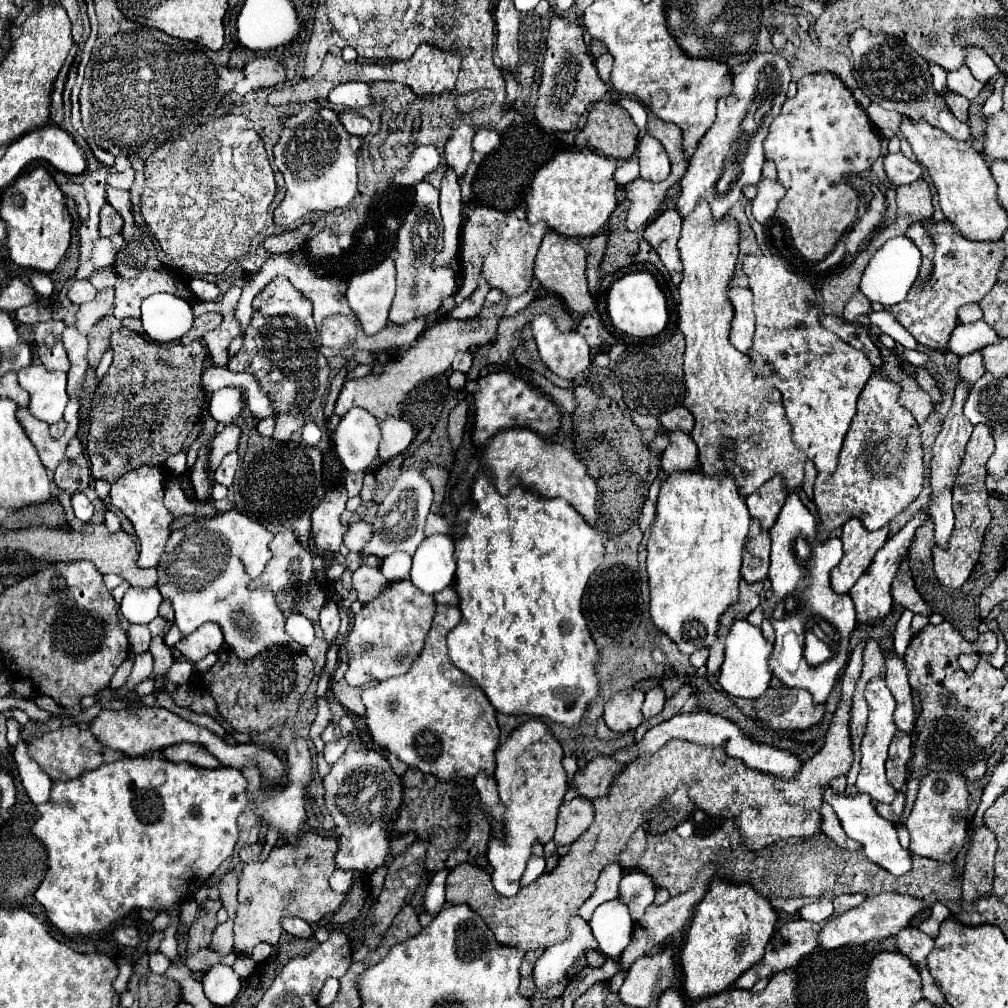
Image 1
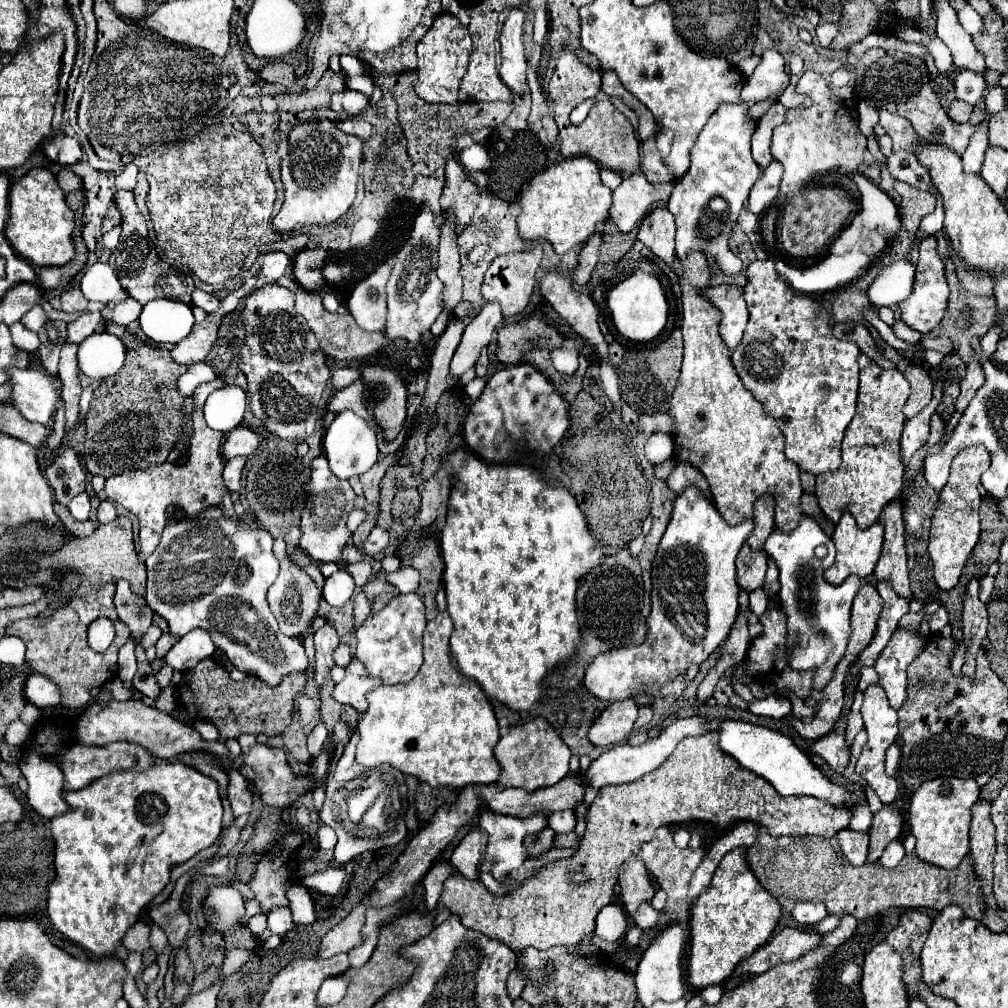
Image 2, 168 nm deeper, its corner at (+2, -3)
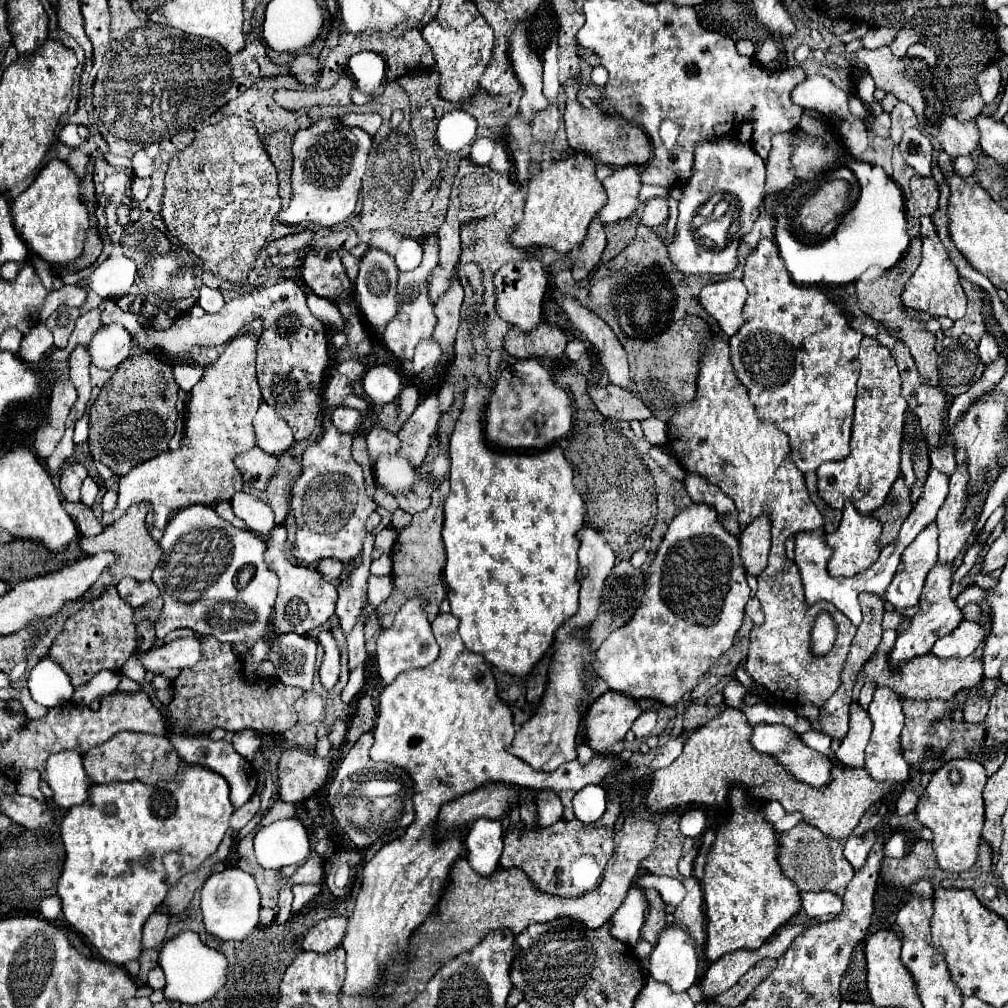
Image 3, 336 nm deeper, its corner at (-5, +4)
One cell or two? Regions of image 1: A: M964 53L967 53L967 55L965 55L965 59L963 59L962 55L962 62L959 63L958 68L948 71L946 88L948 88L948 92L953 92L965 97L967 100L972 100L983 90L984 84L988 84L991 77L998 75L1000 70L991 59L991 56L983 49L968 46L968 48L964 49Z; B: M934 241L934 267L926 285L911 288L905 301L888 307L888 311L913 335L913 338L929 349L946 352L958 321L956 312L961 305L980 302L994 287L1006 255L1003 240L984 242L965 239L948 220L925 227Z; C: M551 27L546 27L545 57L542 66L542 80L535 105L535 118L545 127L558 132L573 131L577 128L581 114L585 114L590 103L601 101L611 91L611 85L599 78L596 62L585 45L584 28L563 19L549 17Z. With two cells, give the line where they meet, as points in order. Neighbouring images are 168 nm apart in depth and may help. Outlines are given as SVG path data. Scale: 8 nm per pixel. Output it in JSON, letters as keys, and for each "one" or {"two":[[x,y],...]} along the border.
{"A":{"two":[[961,62],[976,78],[984,83]]},"B":"one","C":"one"}

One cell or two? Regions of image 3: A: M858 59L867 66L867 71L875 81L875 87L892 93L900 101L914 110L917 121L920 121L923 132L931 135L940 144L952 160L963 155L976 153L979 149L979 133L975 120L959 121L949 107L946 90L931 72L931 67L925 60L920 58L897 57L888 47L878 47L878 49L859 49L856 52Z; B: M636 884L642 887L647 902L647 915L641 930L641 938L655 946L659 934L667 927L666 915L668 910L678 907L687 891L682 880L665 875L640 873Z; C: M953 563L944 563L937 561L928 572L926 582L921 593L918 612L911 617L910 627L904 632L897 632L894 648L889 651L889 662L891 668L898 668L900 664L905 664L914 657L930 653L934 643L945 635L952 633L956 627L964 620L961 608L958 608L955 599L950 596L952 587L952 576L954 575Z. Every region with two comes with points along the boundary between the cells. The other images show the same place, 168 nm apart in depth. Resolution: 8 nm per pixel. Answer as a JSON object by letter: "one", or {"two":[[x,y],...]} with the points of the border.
{"A":"one","B":{"two":[[644,890],[647,887],[653,888],[669,909]]},"C":"one"}

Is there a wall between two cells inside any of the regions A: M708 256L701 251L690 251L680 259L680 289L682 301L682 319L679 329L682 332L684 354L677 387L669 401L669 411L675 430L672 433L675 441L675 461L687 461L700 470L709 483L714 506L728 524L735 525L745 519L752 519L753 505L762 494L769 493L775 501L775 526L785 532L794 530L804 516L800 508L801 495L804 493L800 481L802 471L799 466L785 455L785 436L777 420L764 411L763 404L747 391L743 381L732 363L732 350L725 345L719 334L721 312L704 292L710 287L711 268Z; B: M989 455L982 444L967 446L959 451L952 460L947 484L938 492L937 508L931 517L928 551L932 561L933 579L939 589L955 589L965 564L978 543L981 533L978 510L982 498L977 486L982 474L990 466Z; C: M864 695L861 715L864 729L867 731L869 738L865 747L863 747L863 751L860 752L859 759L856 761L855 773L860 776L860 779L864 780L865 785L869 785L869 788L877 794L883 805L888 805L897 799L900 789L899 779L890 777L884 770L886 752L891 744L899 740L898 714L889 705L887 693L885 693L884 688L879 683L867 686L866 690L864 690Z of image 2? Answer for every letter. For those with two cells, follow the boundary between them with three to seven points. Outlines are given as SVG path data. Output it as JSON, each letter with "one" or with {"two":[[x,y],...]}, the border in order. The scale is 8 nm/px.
{"A":"one","B":"one","C":"one"}

